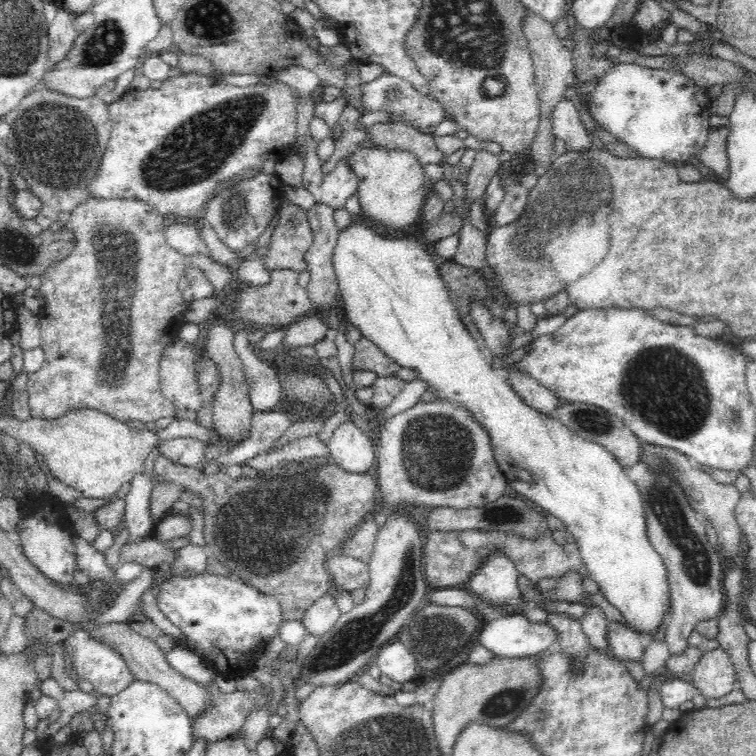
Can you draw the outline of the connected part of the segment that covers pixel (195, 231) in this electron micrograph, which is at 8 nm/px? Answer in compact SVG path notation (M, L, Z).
M198 222L192 224L172 224L165 227L167 243L184 256L208 255L208 248L200 238Z

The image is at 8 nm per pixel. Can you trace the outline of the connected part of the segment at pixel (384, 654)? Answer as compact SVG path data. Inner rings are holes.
M395 639L380 648L376 655L376 665L381 674L385 674L393 682L414 681L418 676L418 666L410 650Z

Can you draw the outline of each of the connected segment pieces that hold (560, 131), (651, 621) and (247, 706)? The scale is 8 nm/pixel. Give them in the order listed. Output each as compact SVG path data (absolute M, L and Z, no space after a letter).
M562 98L551 112L551 132L556 139L564 140L570 152L592 150L593 143L590 134L580 121L578 103L575 99Z
M362 217L361 219L353 219L350 226L339 231L337 245L334 247L332 257L333 267L338 282L338 290L344 300L343 308L346 310L348 322L353 324L353 326L360 331L361 336L373 342L378 348L381 348L384 354L390 356L391 361L395 362L397 366L416 370L419 374L417 378L420 380L427 380L427 388L428 390L434 390L435 398L450 399L450 401L465 403L465 406L468 406L468 409L472 411L472 415L475 416L481 424L485 424L490 437L492 437L493 450L495 451L494 455L502 474L504 474L509 481L510 493L525 498L529 502L535 504L541 511L553 514L556 518L562 520L562 522L568 526L567 532L572 532L574 538L576 538L576 545L578 545L580 556L584 561L584 565L586 565L589 577L600 586L600 590L604 592L604 596L608 598L608 602L610 602L612 606L616 606L616 608L622 612L624 620L626 620L634 630L638 630L638 632L656 632L658 626L662 624L664 614L666 614L666 608L668 608L668 604L670 604L669 578L661 554L657 553L647 537L643 498L636 483L628 479L626 468L624 468L621 463L618 462L618 459L613 454L610 454L610 451L606 450L601 444L592 442L576 434L553 416L553 412L560 406L562 401L551 390L543 387L542 384L534 380L530 375L524 372L515 372L515 370L511 370L509 366L504 368L504 375L492 367L490 362L486 360L486 356L480 351L476 339L466 328L458 309L454 306L445 282L439 275L436 256L429 250L428 244L416 238L412 238L412 236L404 236L403 238L382 237L382 234L374 232L371 226L366 225L365 218Z
M216 683L209 684L210 705L205 711L192 718L193 738L208 739L214 745L226 737L239 735L248 713L256 706L264 706L266 702L266 688L258 694L248 692L232 692L223 694Z

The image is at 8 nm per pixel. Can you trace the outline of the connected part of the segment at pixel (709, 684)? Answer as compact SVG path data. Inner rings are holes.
M722 648L705 652L692 670L693 685L706 699L718 699L735 688L734 662Z

